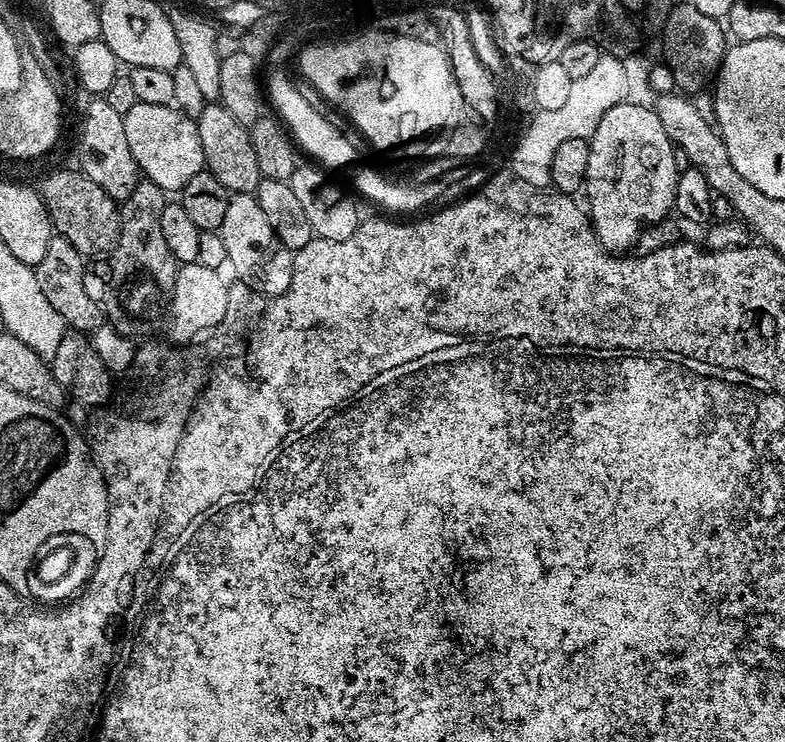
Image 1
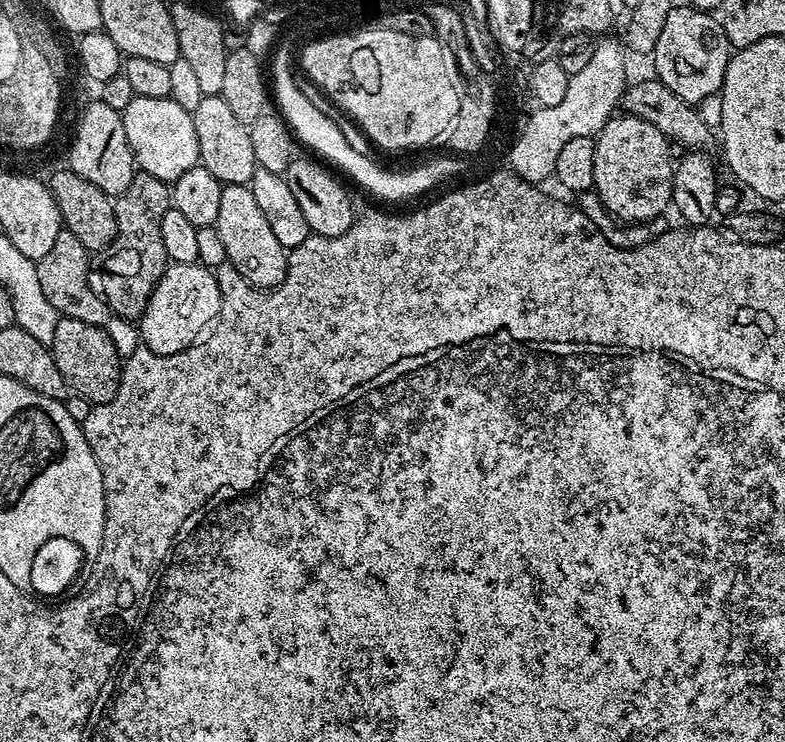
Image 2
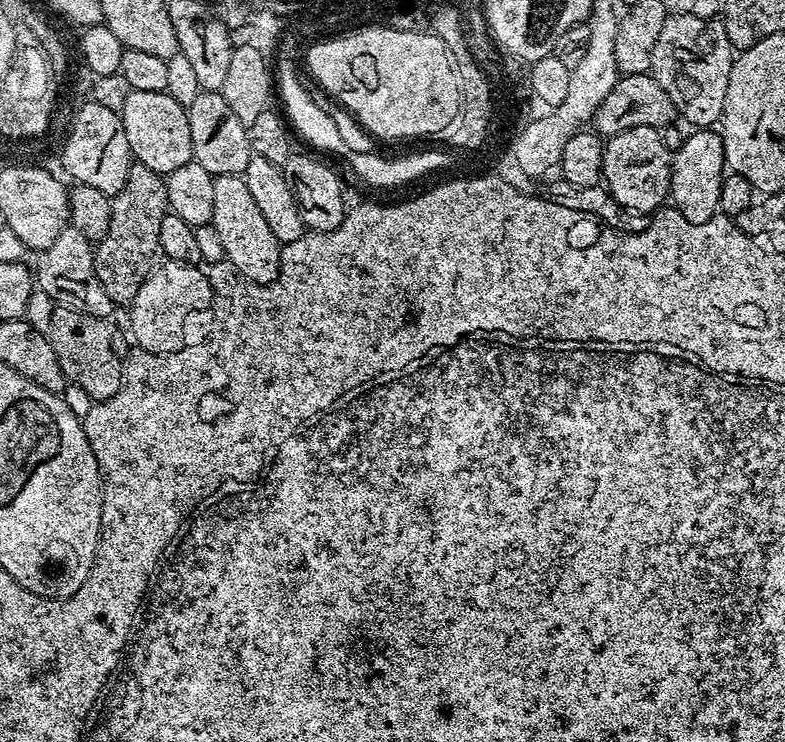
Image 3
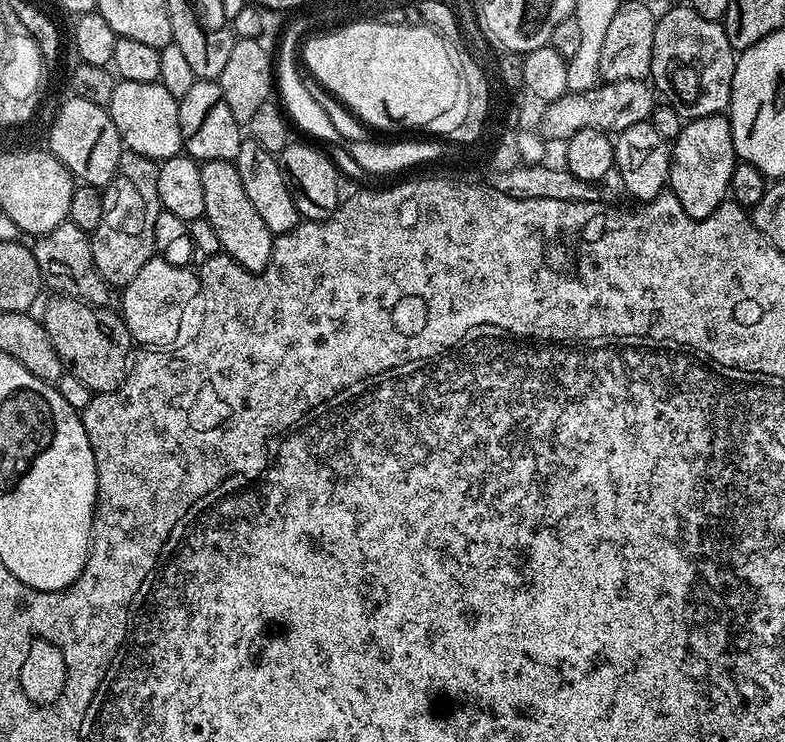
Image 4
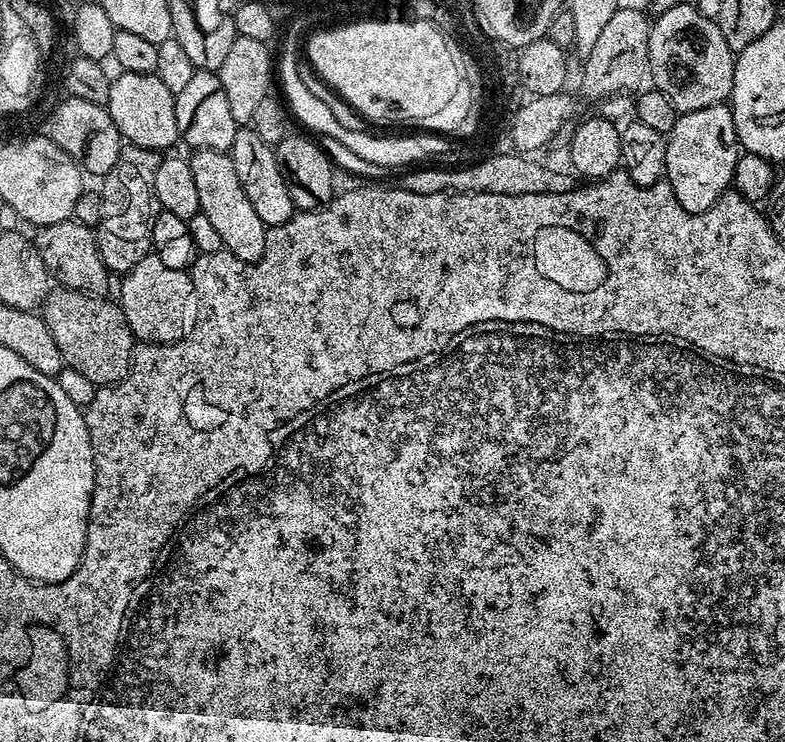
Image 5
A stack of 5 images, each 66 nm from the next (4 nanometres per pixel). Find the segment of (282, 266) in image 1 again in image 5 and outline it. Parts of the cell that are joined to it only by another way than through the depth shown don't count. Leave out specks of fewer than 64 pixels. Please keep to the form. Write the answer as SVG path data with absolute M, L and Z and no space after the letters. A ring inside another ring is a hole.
M197 148L191 155L187 162L194 174L194 186L198 186L200 212L206 214L206 218L210 218L210 223L218 229L224 243L223 251L234 254L244 264L257 264L266 250L268 228L262 218L258 218L250 198L246 198L246 190L242 190L242 182L238 182L231 155L209 148Z

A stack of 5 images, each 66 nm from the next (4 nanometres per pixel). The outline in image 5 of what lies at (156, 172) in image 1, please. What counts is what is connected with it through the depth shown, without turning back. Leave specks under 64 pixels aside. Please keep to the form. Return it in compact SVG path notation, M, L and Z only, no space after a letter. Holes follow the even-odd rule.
M120 72L117 77L112 80L106 107L110 118L114 118L114 126L118 126L121 137L129 144L157 150L168 150L164 148L177 143L178 126L174 118L174 93L166 90L164 83L154 74Z

